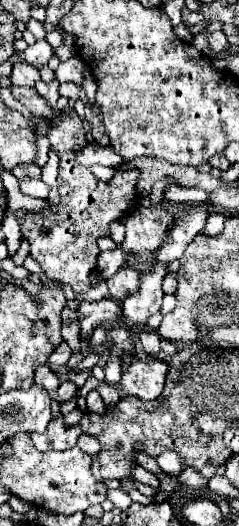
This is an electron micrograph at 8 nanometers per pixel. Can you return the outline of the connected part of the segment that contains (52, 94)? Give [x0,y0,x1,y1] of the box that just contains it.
[36,79,60,107]

